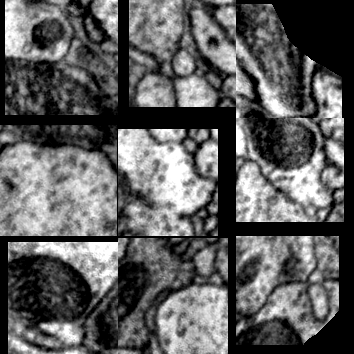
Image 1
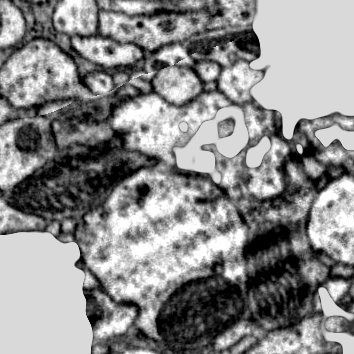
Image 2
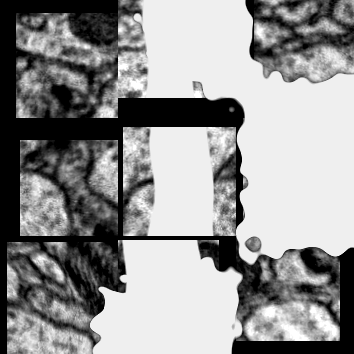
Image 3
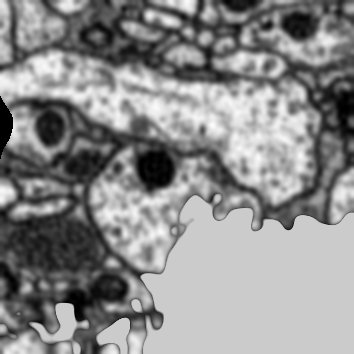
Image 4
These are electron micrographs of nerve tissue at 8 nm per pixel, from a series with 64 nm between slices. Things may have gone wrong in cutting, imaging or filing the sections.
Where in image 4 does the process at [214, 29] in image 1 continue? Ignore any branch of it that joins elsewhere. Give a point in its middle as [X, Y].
[161, 19]

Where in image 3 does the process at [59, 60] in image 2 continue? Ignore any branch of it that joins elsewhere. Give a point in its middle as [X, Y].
[353, 9]

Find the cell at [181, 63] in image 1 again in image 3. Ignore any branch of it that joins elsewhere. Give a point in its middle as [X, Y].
[293, 15]

